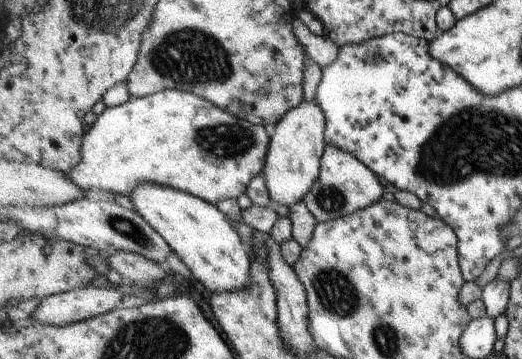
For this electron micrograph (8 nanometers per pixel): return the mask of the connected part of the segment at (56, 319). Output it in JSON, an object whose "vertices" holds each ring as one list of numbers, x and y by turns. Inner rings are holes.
{"vertices":[[83,287,45,298,33,312,46,325,67,326,83,322,119,308,125,294,118,287]]}

